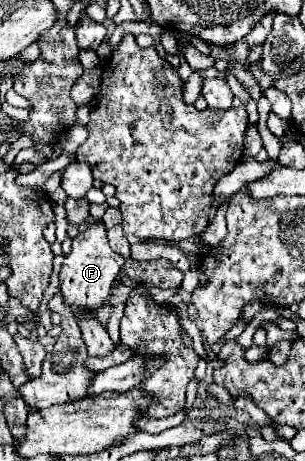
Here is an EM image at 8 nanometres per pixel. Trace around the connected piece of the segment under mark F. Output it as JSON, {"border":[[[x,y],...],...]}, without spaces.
{"border":[[[90,222],[86,230],[82,230],[72,240],[72,250],[66,256],[60,270],[60,290],[64,294],[64,302],[72,308],[72,312],[80,310],[96,310],[110,294],[110,286],[118,276],[124,260],[110,248],[106,240],[106,228],[102,222]]]}

